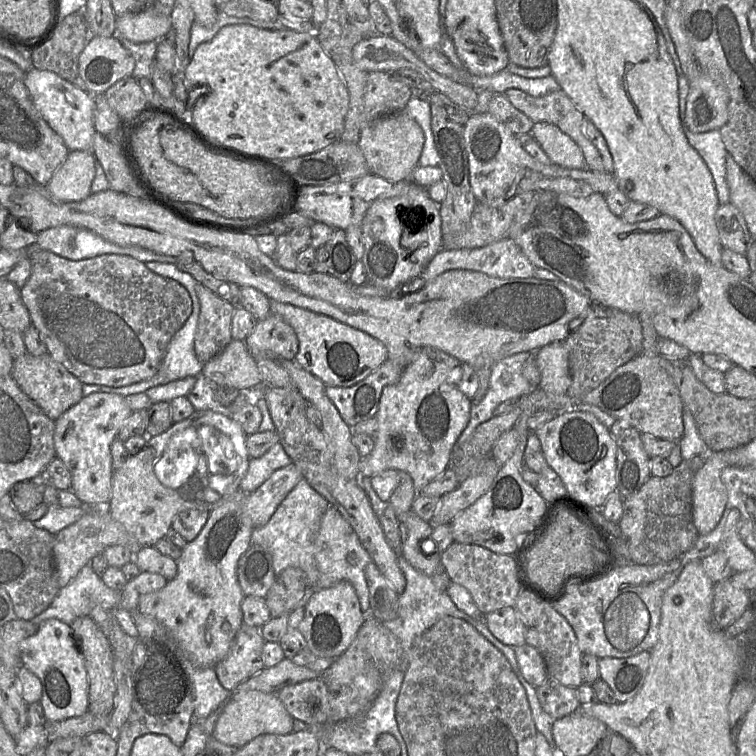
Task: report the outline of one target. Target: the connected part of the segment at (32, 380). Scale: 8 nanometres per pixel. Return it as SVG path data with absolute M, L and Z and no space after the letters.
M26 352L16 358L12 377L21 390L54 421L84 397L82 391L84 384L49 353L33 356Z

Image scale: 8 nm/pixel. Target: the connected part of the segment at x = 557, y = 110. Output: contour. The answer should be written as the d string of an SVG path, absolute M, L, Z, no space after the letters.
M508 89L506 92L504 92L504 94L515 108L523 112L534 123L547 122L553 124L565 134L570 136L581 148L587 166L590 168L590 170L606 172L604 170L603 161L598 149L592 144L584 133L586 117L562 89L542 97L533 97L518 89Z

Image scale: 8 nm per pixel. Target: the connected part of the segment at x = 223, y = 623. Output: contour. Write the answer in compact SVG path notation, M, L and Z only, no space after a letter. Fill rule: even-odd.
M237 491L231 498L226 499L221 505L216 507L210 512L210 515L207 519L207 522L201 529L200 533L197 537L187 542L186 546L182 549L180 557L177 559L177 573L174 579L168 581L167 585L162 589L144 594L139 599L138 610L140 613L147 615L156 619L159 623L166 626L174 636L177 643L181 646L181 648L185 651L188 656L188 660L194 667L215 667L215 665L220 662L225 656L228 654L230 647L234 641L235 635L238 632L239 628L243 623L243 616L241 610L241 603L245 597L242 592L242 589L239 585L237 578L237 564L240 557L247 551L247 549L251 546L251 534L253 531L253 526L250 518L244 513L244 496L248 493L242 493L241 491Z

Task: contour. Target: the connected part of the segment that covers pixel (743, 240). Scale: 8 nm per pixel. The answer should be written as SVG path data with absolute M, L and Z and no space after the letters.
M731 202L720 205L715 213L715 221L723 247L746 255L754 238L738 208Z

